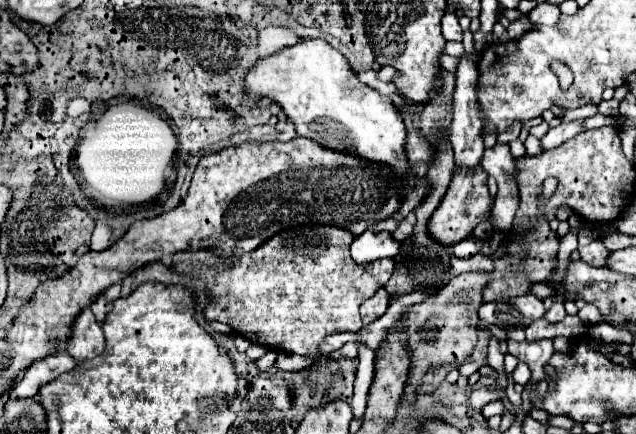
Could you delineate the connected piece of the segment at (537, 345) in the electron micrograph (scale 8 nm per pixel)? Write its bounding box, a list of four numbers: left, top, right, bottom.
[508,340,554,418]

